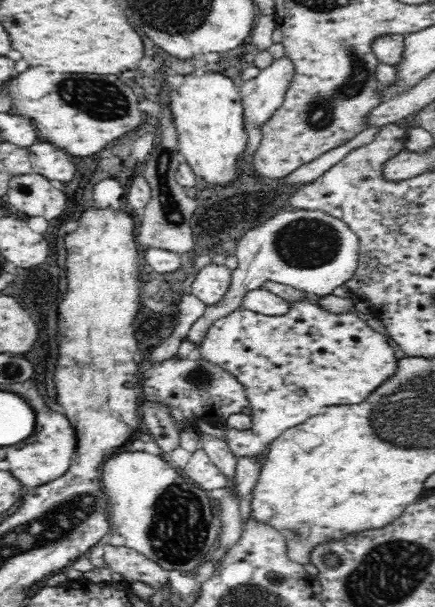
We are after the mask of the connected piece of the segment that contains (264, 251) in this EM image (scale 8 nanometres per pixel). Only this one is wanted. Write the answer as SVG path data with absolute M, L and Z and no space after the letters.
M281 207L263 225L249 229L235 243L238 266L232 271L227 291L217 303L207 305L203 315L190 327L184 341L200 349L209 327L240 307L245 293L261 287L266 279L291 285L303 293L325 297L335 287L353 279L359 265L359 236L337 217L323 210Z

